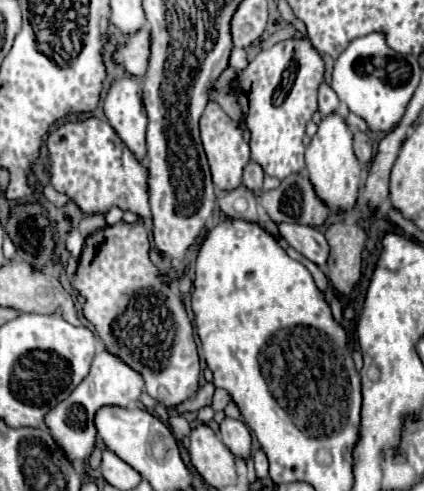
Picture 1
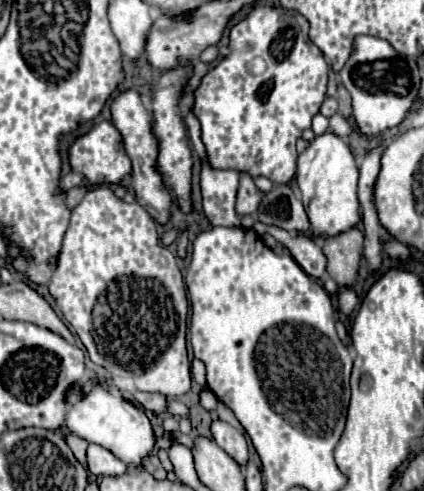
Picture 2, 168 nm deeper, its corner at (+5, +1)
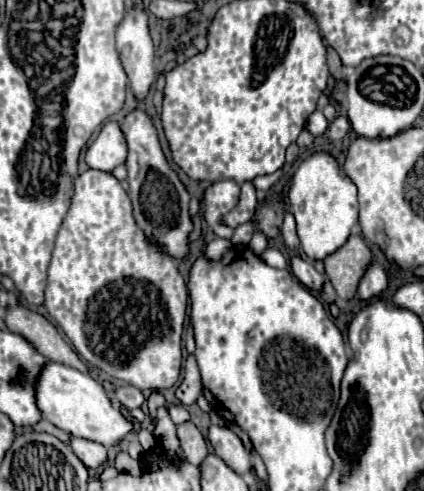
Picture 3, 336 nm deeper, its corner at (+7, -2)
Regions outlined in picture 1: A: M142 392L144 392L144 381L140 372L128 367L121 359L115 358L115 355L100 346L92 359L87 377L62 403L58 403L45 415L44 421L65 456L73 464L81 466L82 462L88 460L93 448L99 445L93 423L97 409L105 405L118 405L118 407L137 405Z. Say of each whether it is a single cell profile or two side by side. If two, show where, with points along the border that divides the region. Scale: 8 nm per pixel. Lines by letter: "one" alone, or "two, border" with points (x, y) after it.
A: one

